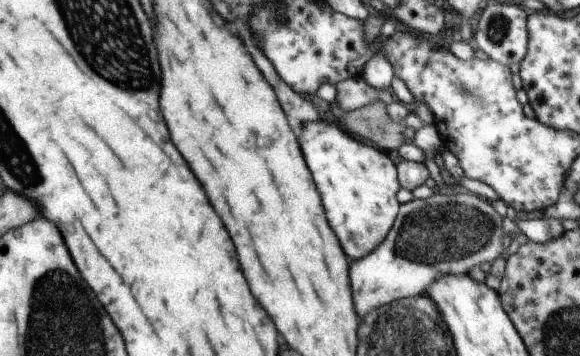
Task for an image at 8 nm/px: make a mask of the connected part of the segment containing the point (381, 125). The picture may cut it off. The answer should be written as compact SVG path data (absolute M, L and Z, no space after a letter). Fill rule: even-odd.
M379 100L347 111L338 122L351 136L359 136L384 151L397 150L405 140L402 134L405 125L402 121L393 122L385 112L385 104Z

